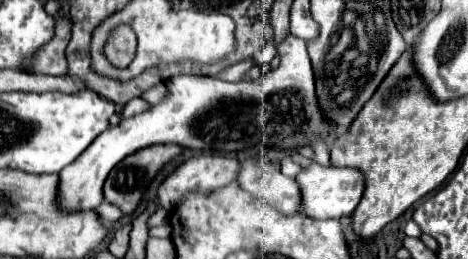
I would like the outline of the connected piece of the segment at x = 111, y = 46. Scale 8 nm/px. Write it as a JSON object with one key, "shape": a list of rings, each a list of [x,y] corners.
{"shape":[[[129,25],[117,26],[104,46],[104,53],[116,68],[127,67],[134,58],[136,35]]]}

